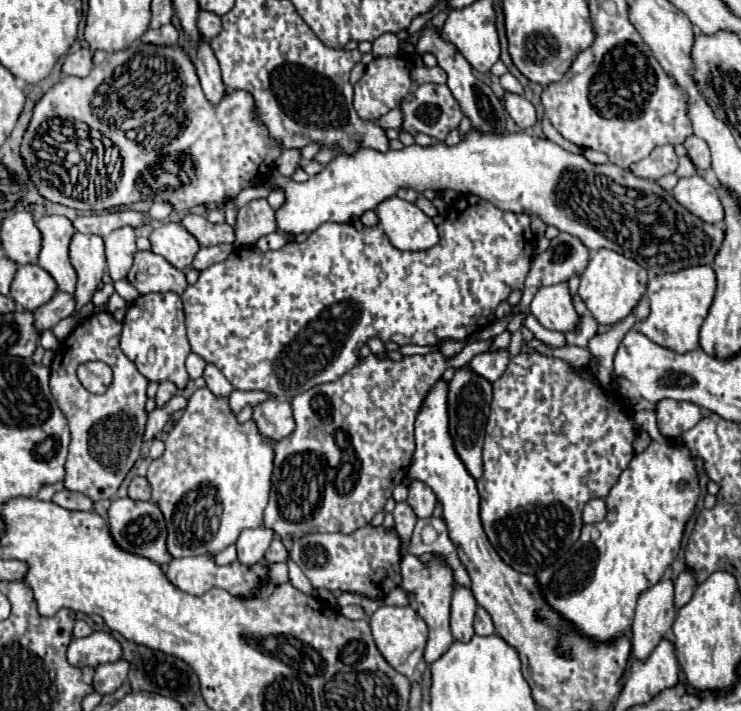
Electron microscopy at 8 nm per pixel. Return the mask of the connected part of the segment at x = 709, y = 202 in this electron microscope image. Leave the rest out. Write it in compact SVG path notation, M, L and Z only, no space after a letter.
M701 175L679 179L673 189L673 197L689 209L693 215L707 223L723 221L723 203L719 201L717 185L707 183Z

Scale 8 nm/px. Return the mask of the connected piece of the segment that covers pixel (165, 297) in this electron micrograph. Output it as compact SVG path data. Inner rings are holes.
M149 293L139 295L127 309L121 333L121 351L137 365L137 369L153 383L171 381L177 389L185 389L189 375L185 359L191 353L185 335L183 301L177 293Z

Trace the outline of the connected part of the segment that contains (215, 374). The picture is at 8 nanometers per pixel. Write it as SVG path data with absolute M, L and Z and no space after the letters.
M215 365L205 367L203 379L207 381L207 389L211 389L211 393L215 393L217 397L229 397L231 391L233 391L231 383L223 377L223 373Z

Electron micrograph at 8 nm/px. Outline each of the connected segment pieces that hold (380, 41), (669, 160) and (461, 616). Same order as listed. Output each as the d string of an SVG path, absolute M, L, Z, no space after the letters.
M385 33L373 41L373 57L397 57L401 41L393 33Z
M671 145L655 147L649 157L645 157L645 159L637 161L635 165L631 165L629 171L635 177L643 177L643 179L649 179L649 181L657 181L663 175L677 171L677 155L675 155L675 151L673 151Z
M457 585L451 601L451 633L457 641L469 641L473 633L473 617L475 617L477 601L471 589Z

